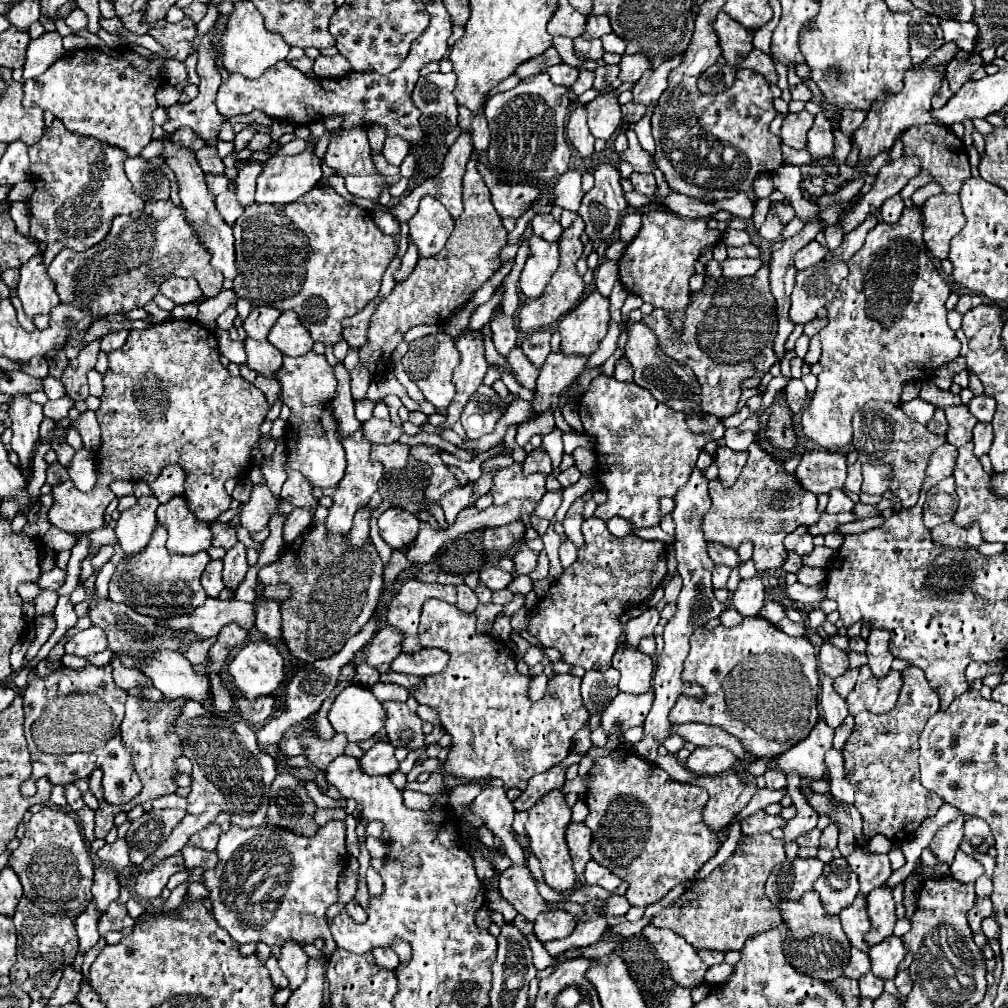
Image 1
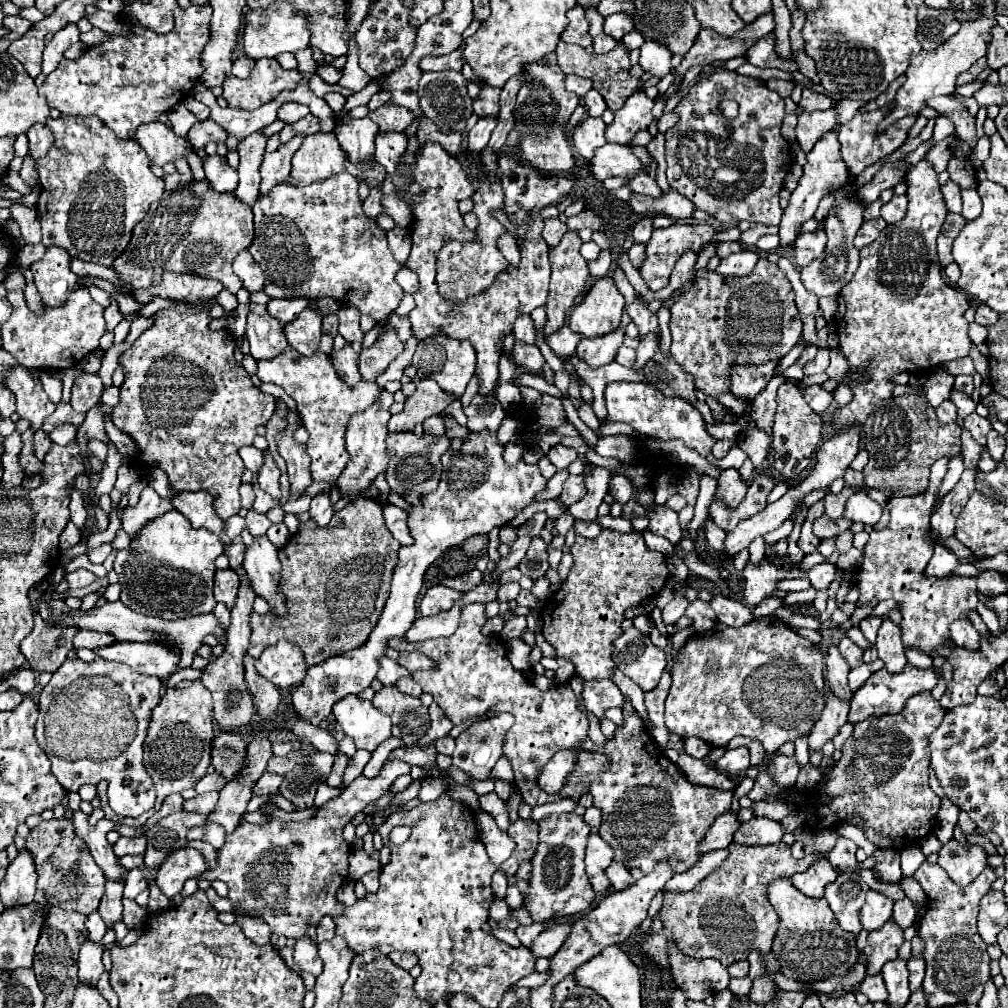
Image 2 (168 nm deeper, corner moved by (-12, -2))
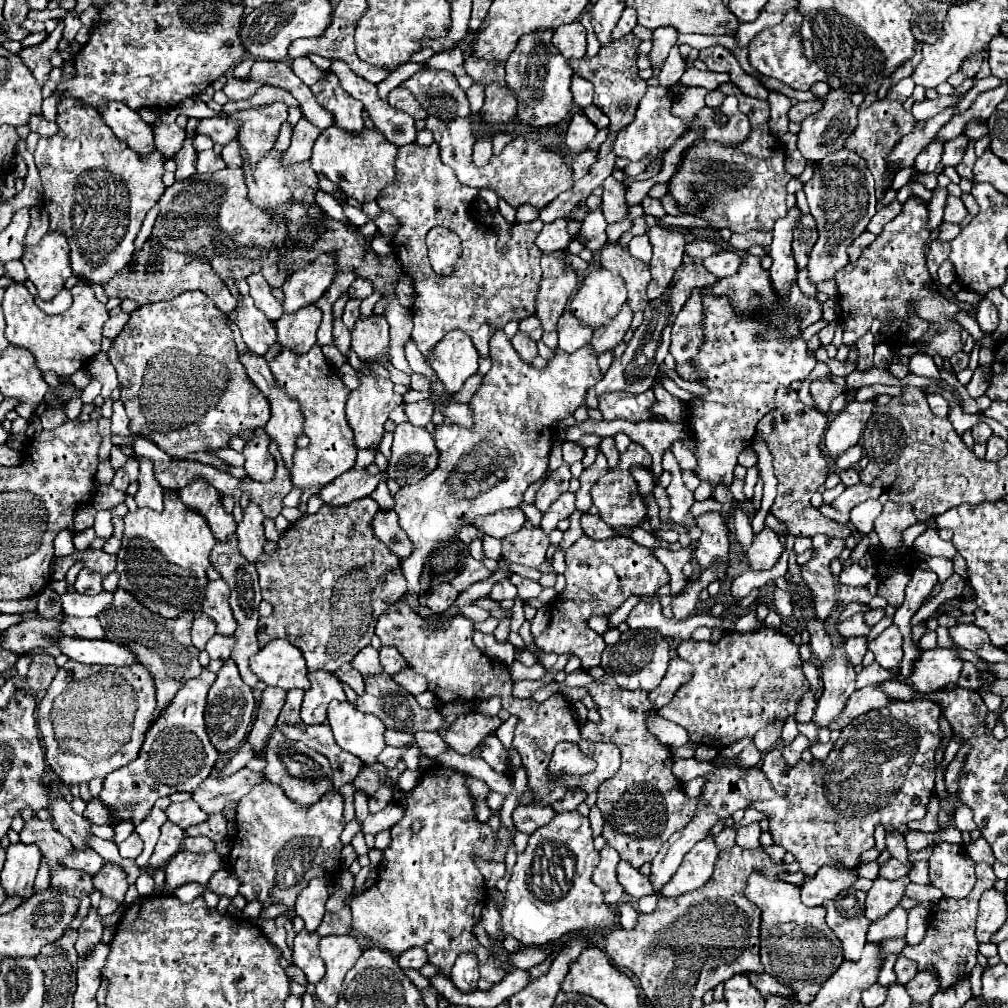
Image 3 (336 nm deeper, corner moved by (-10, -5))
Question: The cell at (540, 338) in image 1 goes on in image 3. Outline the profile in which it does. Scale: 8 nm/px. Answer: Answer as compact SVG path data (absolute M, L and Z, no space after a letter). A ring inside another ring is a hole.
M566 310L558 320L558 348L564 352L574 352L590 342L592 328L586 328L586 324L578 324L574 320L574 314Z

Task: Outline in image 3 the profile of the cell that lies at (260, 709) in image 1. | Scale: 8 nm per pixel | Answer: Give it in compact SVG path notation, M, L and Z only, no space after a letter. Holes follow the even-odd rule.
M228 536L226 542L216 542L212 556L212 566L220 572L220 576L228 582L232 594L230 594L230 606L234 612L234 618L238 620L238 628L236 628L236 646L232 650L232 658L240 670L242 680L250 686L256 688L256 684L260 682L258 676L250 670L250 658L252 654L256 654L260 650L258 642L256 642L256 622L258 622L258 604L262 602L262 594L260 594L260 586L258 586L258 574L256 574L256 566L254 564L246 564L246 560L242 560L240 552L238 552L238 538L236 536Z

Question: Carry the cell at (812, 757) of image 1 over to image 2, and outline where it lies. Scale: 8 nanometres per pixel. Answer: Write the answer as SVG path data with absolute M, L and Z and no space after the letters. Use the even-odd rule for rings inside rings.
M830 693L820 719L814 723L808 735L810 749L822 749L822 745L830 741L838 733L838 729L848 721L848 711L850 711L850 701L840 701L840 697Z

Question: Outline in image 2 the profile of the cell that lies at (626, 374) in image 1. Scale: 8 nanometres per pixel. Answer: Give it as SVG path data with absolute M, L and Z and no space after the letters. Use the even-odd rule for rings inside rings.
M622 345L622 347L618 349L618 353L616 353L614 361L616 361L616 363L620 363L620 365L626 365L626 367L634 367L634 349L630 349L630 347Z

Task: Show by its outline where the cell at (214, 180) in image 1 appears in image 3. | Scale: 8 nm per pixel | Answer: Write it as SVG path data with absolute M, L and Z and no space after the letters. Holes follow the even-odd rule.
M204 150L204 152L198 152L196 170L198 170L200 174L224 170L224 168L226 168L226 162L222 160L222 156L220 156L216 150Z

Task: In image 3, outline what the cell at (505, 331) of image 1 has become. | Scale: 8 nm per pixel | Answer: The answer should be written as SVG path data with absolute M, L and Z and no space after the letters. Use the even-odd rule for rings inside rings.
M536 316L520 320L520 330L526 332L526 336L532 338L532 340L540 340L542 338L542 328L540 328L540 322L538 322Z

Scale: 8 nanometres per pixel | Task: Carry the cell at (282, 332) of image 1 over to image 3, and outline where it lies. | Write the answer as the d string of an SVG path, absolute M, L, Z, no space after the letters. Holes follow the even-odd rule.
M314 304L298 310L296 314L286 314L276 322L278 342L296 354L306 354L316 344L320 322L322 310Z

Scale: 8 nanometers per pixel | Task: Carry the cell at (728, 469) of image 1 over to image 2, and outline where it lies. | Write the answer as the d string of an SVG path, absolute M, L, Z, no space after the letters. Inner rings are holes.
M724 469L722 475L718 477L718 491L716 499L720 499L726 507L736 509L736 505L744 499L746 495L746 483L740 479L740 473L736 469Z

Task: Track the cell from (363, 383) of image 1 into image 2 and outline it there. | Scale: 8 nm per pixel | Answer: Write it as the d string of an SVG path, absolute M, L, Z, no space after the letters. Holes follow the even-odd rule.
M388 317L384 321L380 321L380 329L378 329L378 339L374 341L372 347L362 349L360 351L360 375L364 381L374 381L380 373L384 373L384 369L404 351L404 343L396 337L396 333L392 333L392 329L388 329Z

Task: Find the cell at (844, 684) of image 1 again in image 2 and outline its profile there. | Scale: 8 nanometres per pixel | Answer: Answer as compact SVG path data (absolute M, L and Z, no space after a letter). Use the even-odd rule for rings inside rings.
M878 659L878 661L874 661L874 663L868 663L868 665L860 665L860 667L856 667L856 669L852 669L850 671L850 675L848 675L848 679L850 679L850 689L852 691L856 691L872 673L876 673L878 669L882 669L884 667L884 663Z

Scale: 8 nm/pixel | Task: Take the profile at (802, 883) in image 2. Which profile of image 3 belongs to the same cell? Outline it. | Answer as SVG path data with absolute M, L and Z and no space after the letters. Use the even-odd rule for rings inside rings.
M822 866L820 872L812 878L808 878L800 890L802 890L802 902L806 906L822 906L826 898L836 898L840 890L852 886L856 880L856 874L850 872L838 872L832 866Z

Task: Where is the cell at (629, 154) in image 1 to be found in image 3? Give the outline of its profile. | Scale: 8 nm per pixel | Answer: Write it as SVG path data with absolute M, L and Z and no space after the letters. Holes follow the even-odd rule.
M586 150L582 154L578 154L572 162L572 170L574 170L574 180L584 178L590 172L590 166L598 160L598 152L596 150Z

